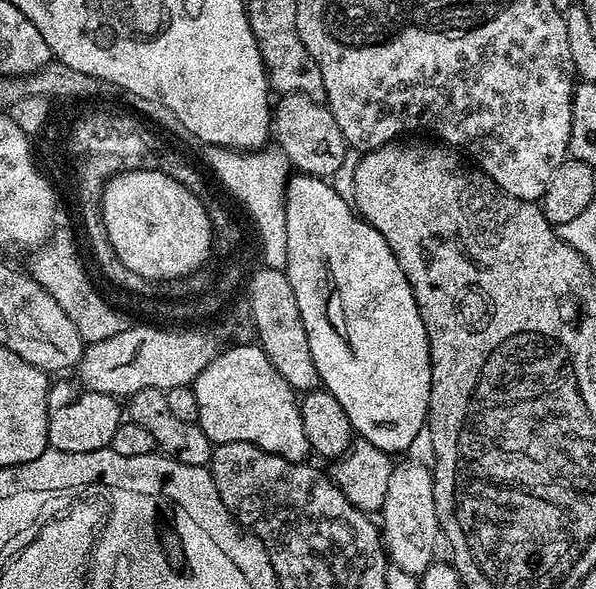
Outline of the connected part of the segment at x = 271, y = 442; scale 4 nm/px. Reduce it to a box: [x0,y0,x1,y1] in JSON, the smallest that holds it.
[192,344,310,462]

